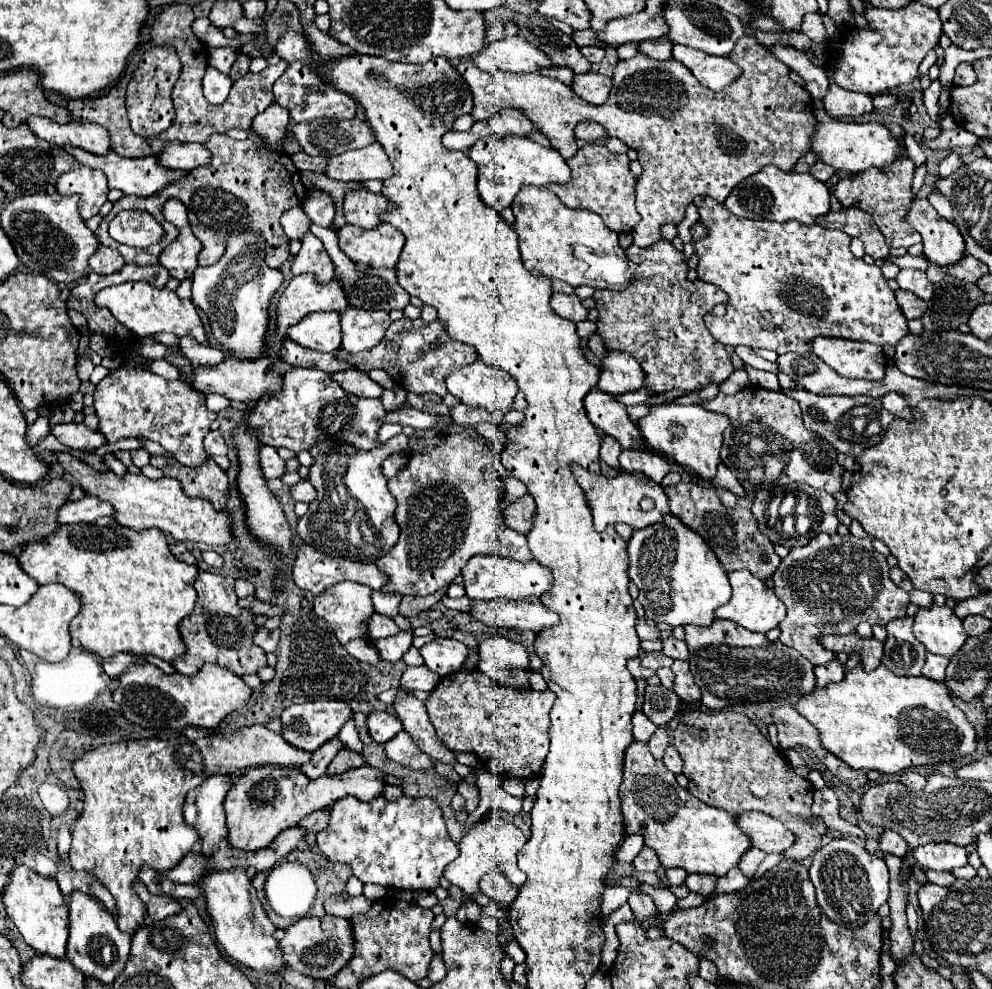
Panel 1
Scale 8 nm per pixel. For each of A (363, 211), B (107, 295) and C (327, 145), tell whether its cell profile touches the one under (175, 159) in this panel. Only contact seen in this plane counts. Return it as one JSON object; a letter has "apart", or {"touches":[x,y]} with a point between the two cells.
{"A":"apart","B":"apart","C":"apart"}

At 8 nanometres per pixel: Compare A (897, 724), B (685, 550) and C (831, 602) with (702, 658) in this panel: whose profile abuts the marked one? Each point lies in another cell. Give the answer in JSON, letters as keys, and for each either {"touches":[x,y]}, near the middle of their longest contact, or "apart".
{"A":{"touches":[807,692]},"B":{"touches":[700,625]},"C":{"touches":[797,651]}}

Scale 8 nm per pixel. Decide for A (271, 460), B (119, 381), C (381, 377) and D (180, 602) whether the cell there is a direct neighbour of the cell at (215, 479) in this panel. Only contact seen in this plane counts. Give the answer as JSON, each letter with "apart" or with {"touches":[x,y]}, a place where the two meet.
{"A":"apart","B":{"touches":[190,465]},"C":"apart","D":"apart"}

